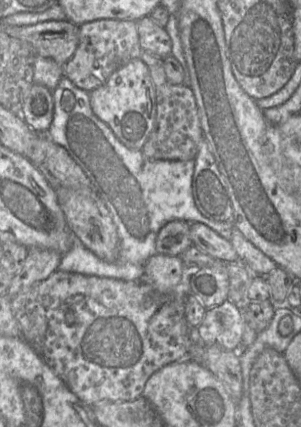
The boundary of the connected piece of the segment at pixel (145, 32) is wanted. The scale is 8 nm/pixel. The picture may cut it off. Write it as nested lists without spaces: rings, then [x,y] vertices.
[[[149,16],[136,21],[139,44],[143,51],[165,58],[171,54],[172,43],[166,30]]]

